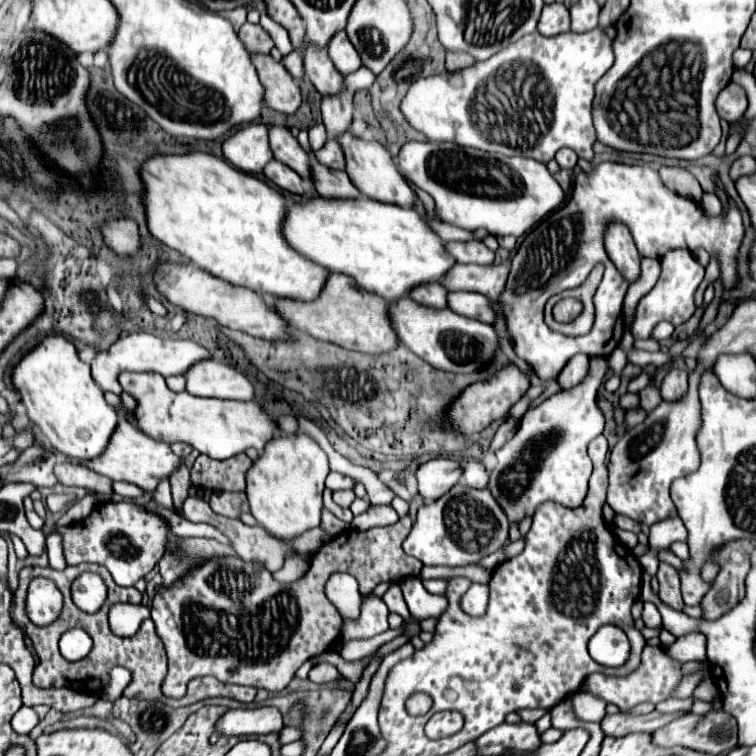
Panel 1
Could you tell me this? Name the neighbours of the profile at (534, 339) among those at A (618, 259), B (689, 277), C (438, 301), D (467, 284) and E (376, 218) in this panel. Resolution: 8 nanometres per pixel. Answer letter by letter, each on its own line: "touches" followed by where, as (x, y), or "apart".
A: touches (633, 242)
B: touches (677, 248)
C: apart
D: touches (505, 283)
E: apart

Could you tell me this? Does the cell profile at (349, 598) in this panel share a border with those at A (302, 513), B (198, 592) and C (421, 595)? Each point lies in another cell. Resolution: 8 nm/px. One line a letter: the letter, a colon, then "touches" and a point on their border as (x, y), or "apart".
A: apart
B: touches (329, 598)
C: apart

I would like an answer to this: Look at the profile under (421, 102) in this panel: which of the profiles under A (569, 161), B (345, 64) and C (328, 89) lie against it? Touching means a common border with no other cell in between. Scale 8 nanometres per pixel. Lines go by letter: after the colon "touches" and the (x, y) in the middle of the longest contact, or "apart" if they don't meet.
A: touches (569, 148)
B: apart
C: apart

